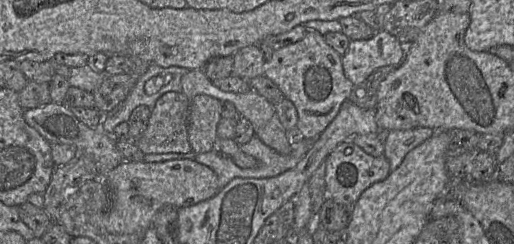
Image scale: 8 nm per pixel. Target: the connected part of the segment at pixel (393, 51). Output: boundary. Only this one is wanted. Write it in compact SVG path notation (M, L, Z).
M381 30L370 39L350 40L342 56L345 76L355 85L365 81L375 70L384 66L399 66L406 54L406 46Z

